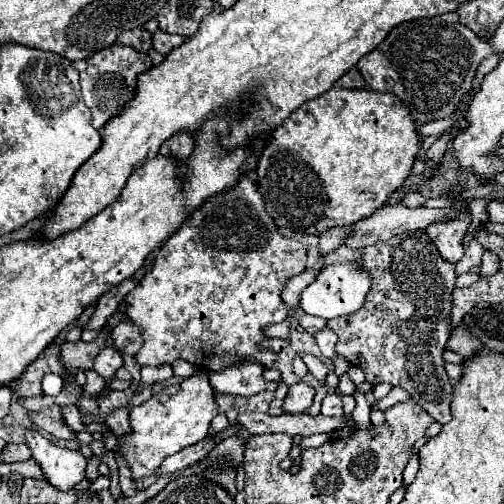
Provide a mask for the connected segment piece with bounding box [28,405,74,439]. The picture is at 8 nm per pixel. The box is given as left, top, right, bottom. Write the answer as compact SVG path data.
M52 405L52 407L38 411L38 413L28 413L28 417L36 429L46 431L52 437L58 437L58 439L72 439L74 437L74 431L64 425L62 409L58 405Z

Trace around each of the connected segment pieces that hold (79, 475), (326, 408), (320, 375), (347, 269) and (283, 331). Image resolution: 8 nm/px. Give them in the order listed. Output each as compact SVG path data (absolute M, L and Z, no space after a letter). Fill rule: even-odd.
M26 429L26 443L32 451L32 459L38 463L44 479L52 487L68 491L84 479L84 469L88 461L80 451L56 447L34 429Z
M334 393L326 395L326 399L322 401L322 411L320 411L320 413L322 413L322 415L328 415L328 417L340 417L340 415L344 415L340 397L334 395Z
M300 353L300 357L306 363L306 367L310 369L310 373L314 375L314 379L318 379L322 383L326 379L326 375L328 375L328 367L318 357L314 357L310 353Z
M354 261L330 265L330 267L324 267L318 273L316 281L302 291L300 307L304 313L316 315L322 319L334 319L340 315L350 315L350 313L356 313L360 309L360 305L364 305L368 285L370 285L370 277L362 269L358 269Z
M290 319L262 329L262 333L266 333L268 337L274 337L274 339L276 339L276 337L286 337L286 335L288 335L288 327L290 327Z

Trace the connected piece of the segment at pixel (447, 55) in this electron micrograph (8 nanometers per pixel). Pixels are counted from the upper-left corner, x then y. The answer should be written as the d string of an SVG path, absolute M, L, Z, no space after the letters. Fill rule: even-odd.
M426 17L396 25L356 67L370 89L398 95L414 121L428 123L454 113L460 97L470 91L476 67L492 53L494 47L478 39L468 27L446 23L440 17Z

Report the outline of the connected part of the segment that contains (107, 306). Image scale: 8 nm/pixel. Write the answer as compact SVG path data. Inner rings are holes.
M126 279L120 285L112 287L108 293L104 293L98 299L98 307L96 307L96 311L94 311L94 315L92 315L92 319L90 319L86 329L100 329L104 325L104 321L120 307L120 303L132 291L132 287L136 287L136 283L132 279Z

